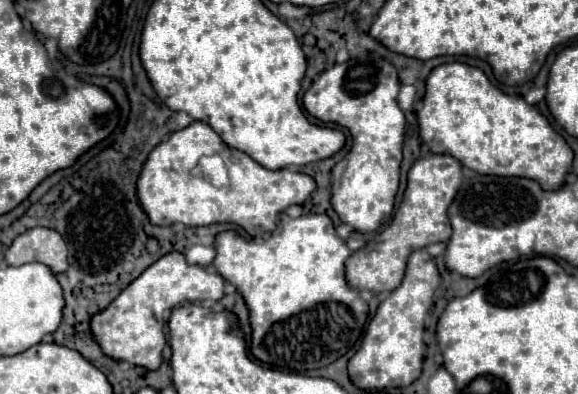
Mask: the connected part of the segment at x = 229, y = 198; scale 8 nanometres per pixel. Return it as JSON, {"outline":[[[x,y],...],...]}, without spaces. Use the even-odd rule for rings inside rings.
{"outline":[[[192,122],[190,126],[176,130],[168,140],[160,142],[148,154],[136,180],[136,196],[150,224],[170,226],[180,222],[184,226],[208,226],[228,222],[242,226],[252,238],[272,232],[276,228],[278,214],[292,204],[302,204],[310,198],[314,188],[314,180],[302,172],[268,170],[260,166],[248,154],[224,144],[222,138],[204,122]],[[210,154],[222,154],[230,174],[228,188],[214,188],[206,180],[190,174],[198,158]]]}

